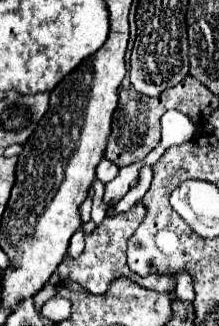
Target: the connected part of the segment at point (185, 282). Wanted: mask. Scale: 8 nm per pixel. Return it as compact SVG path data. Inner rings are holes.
M181 270L181 272L175 272L175 278L177 278L175 296L177 296L177 298L181 298L181 300L195 300L195 292L193 292L193 278L191 278L191 274L185 274L185 272Z

